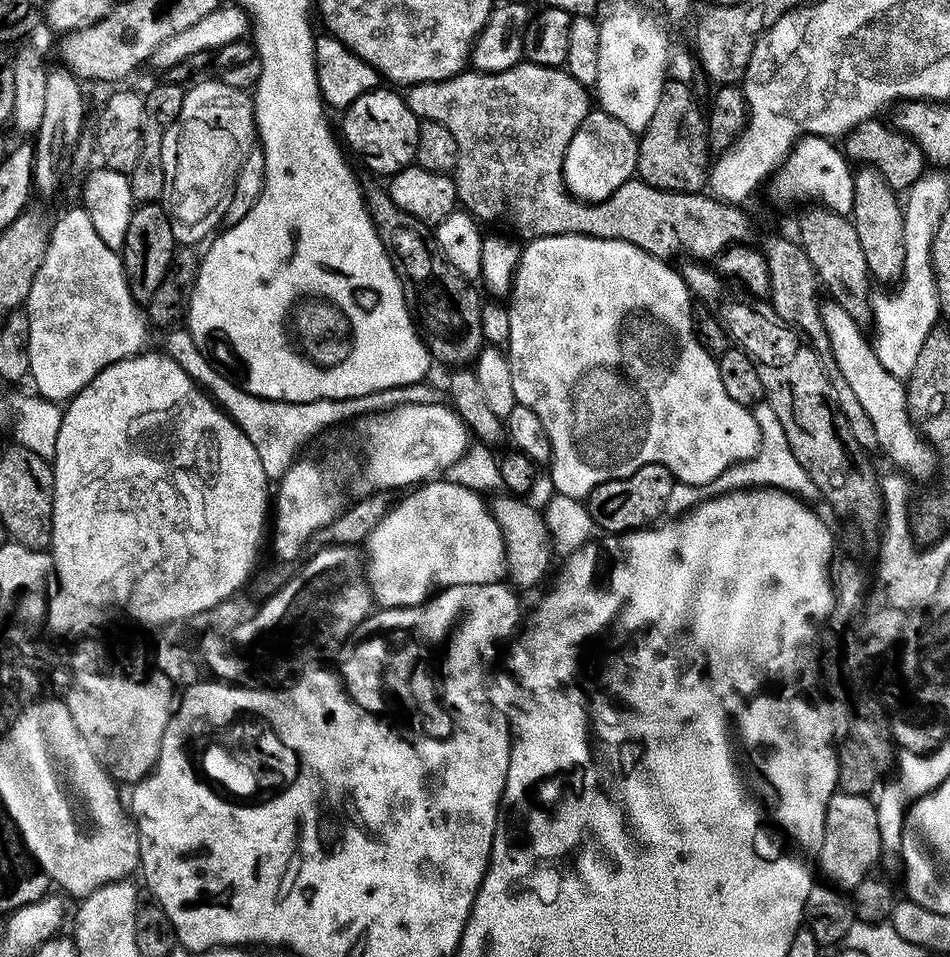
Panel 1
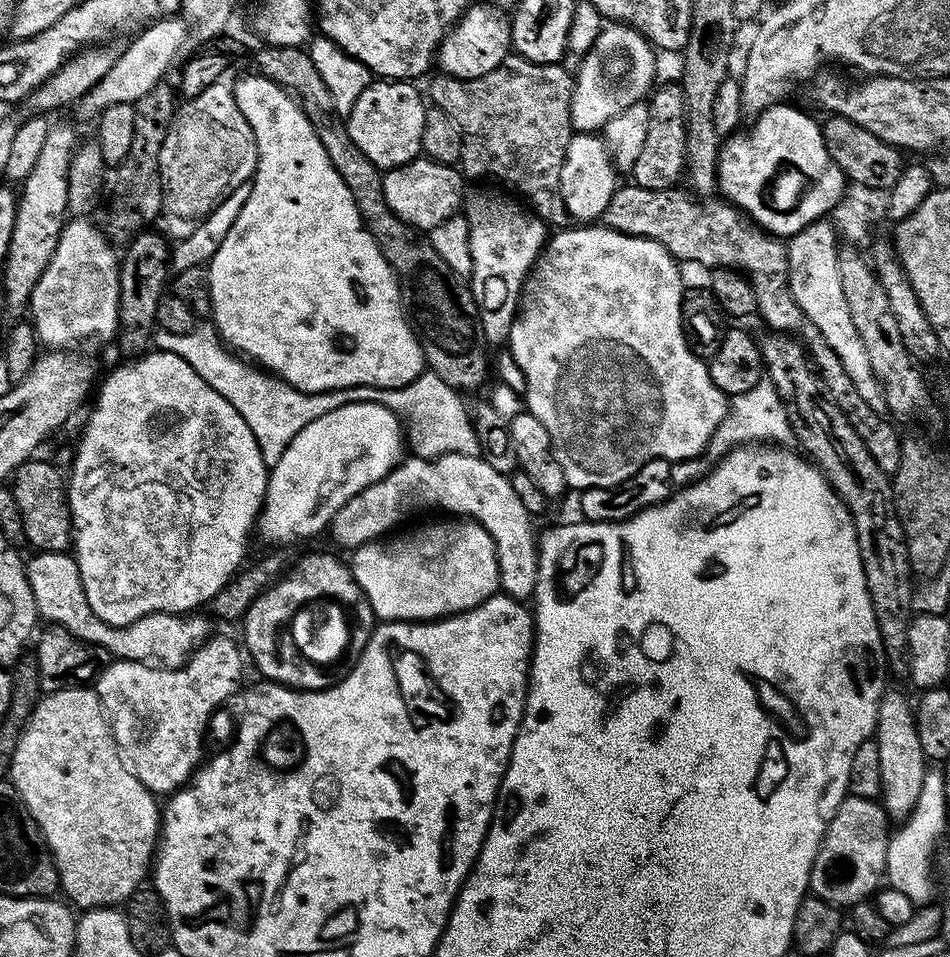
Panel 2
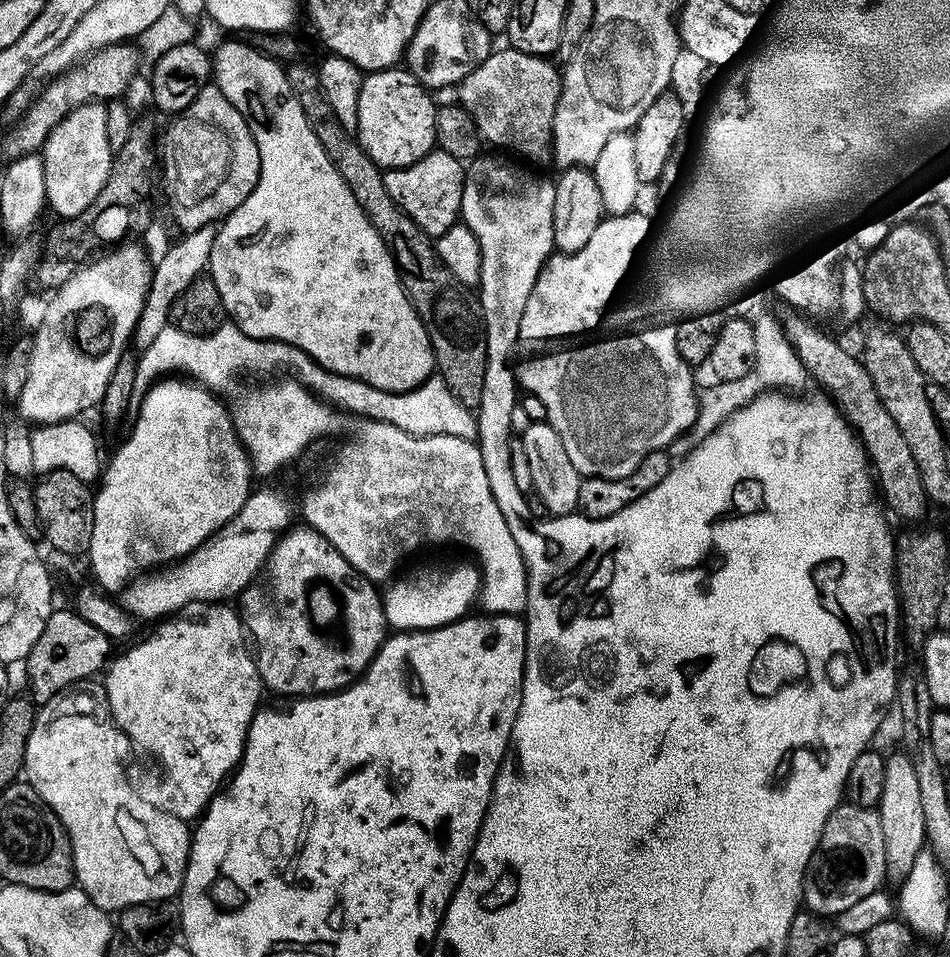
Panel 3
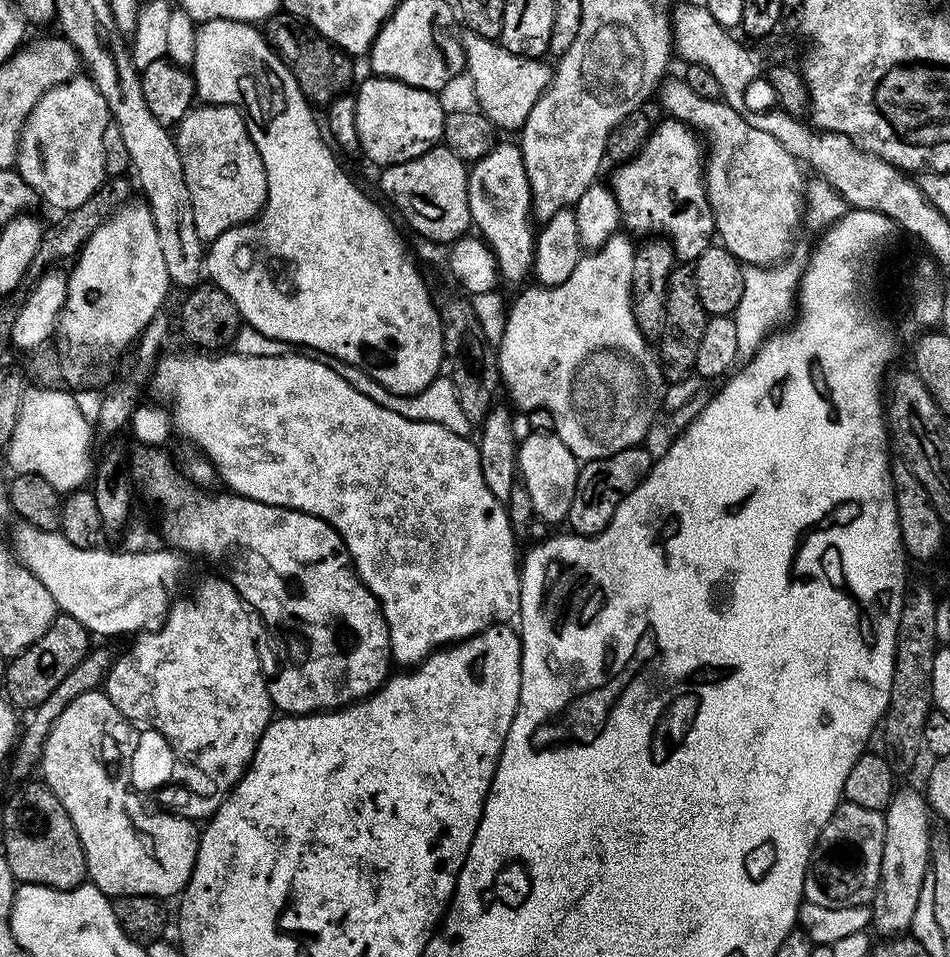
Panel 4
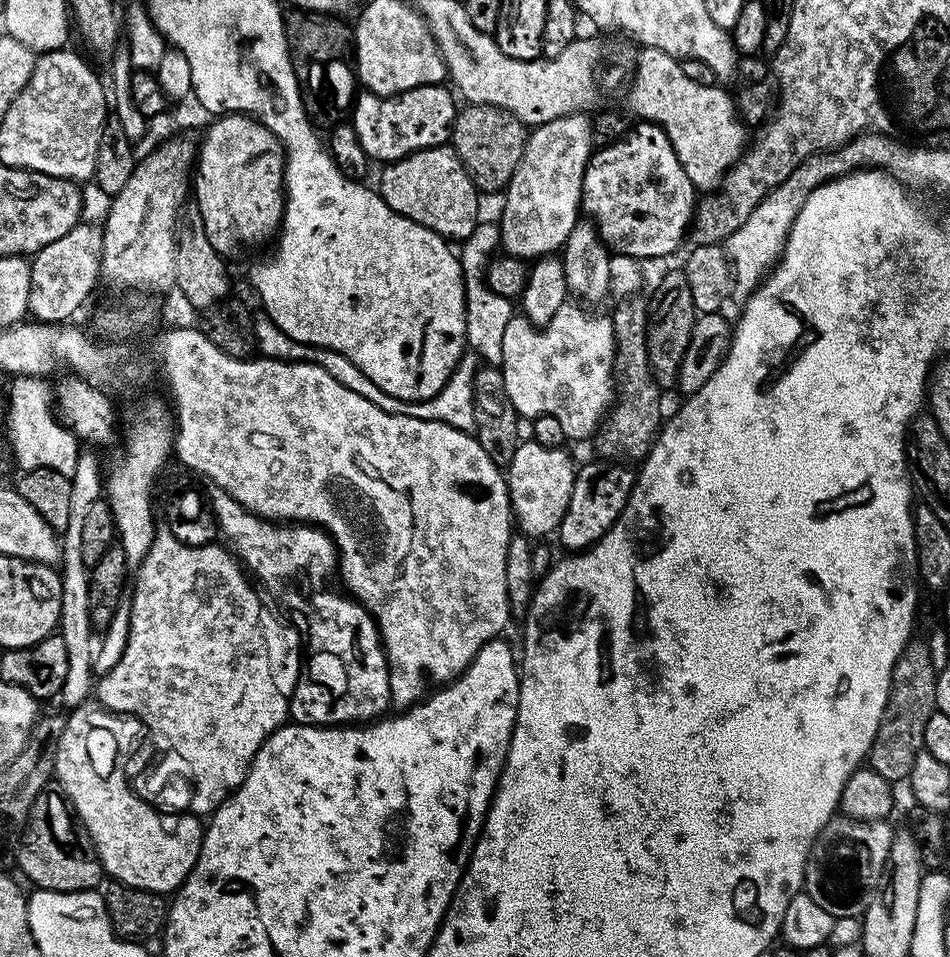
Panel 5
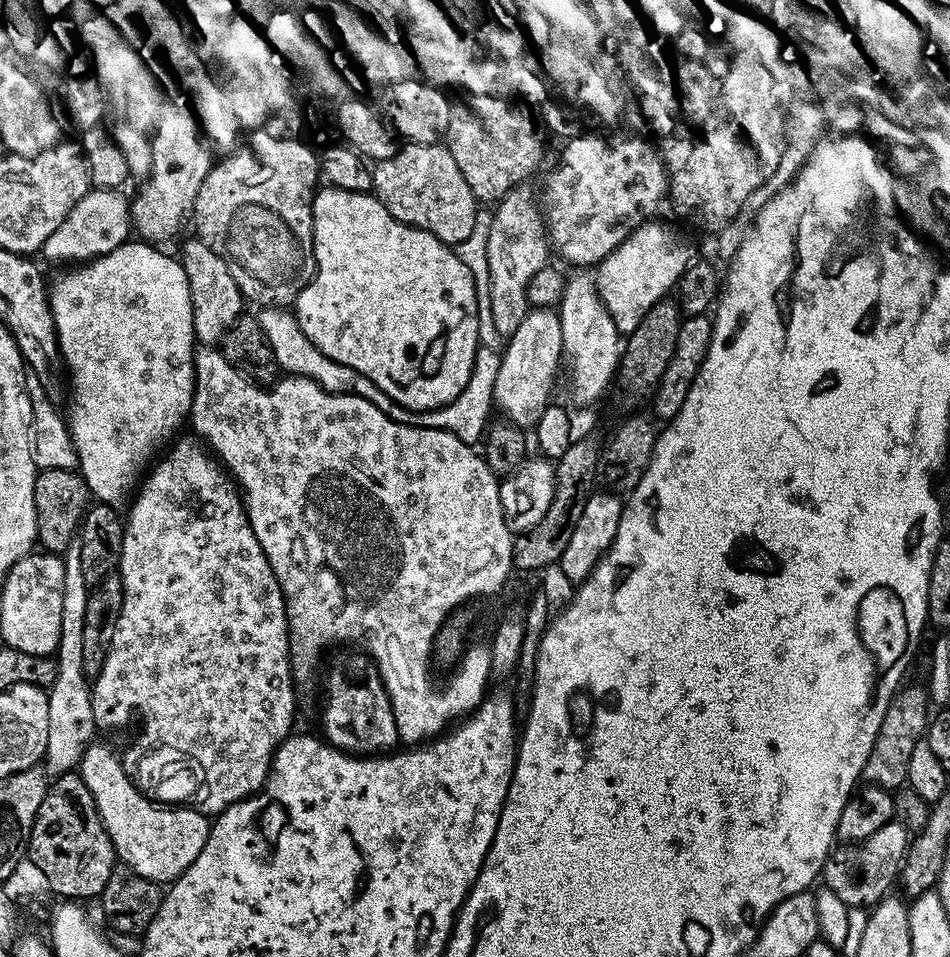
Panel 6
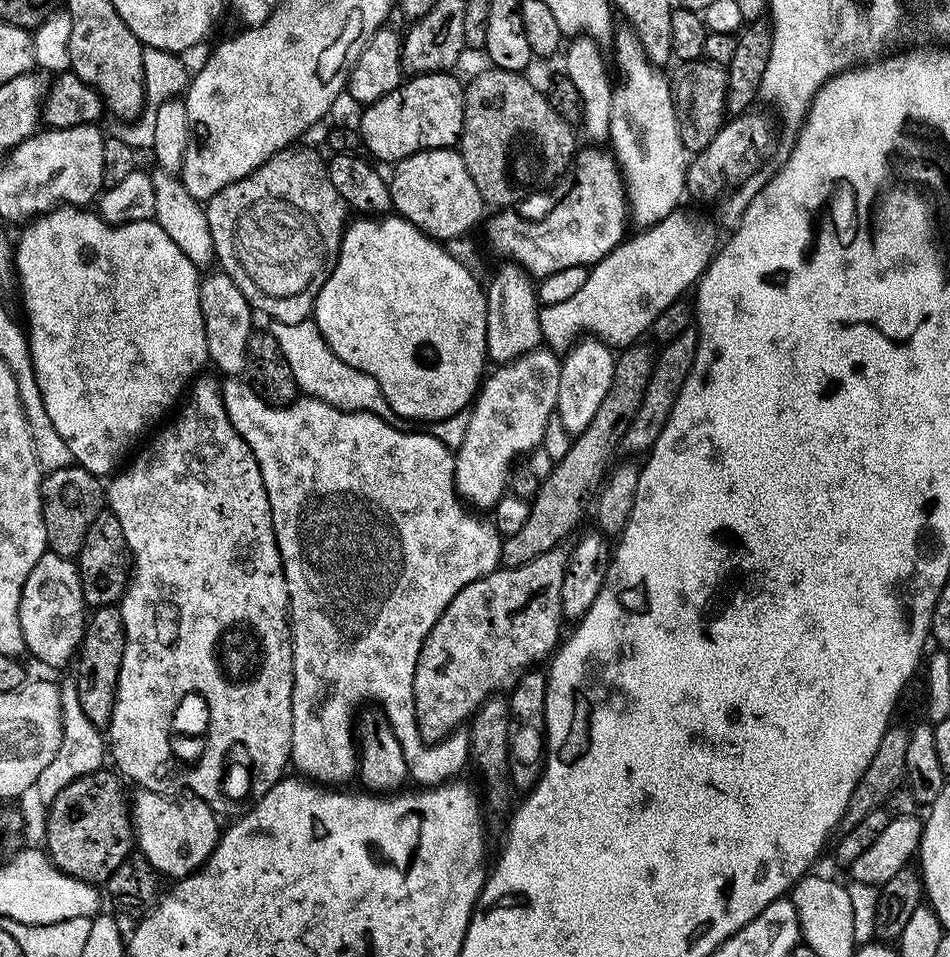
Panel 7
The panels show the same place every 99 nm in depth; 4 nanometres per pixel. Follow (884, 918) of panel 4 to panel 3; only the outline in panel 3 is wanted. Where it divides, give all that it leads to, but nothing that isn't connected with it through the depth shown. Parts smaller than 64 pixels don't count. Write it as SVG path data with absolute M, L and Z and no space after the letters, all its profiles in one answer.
M899 750L886 759L886 783L882 786L882 798L878 811L882 818L882 838L886 838L887 879L900 882L910 874L914 858L925 851L924 815L922 814L922 790L918 787L918 774L907 751Z

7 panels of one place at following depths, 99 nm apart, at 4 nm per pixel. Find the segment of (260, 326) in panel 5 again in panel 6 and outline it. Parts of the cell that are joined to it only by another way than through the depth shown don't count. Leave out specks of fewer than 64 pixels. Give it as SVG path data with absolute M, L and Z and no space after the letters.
M264 306L259 309L258 319L262 326L262 334L266 334L266 342L270 342L270 350L274 350L276 366L281 373L290 376L305 376L307 380L313 380L319 388L324 388L327 392L337 392L340 396L366 398L366 402L378 406L378 410L382 410L382 414L386 414L386 418L399 424L412 424L416 428L433 428L453 432L459 440L473 446L479 445L483 441L486 429L490 424L488 415L494 412L494 381L498 378L501 357L499 351L484 347L477 348L470 382L466 382L466 390L462 390L462 394L458 394L458 398L454 398L454 402L429 412L409 412L401 404L395 404L385 392L378 390L378 386L374 386L374 382L370 382L370 378L358 374L358 370L354 370L350 366L342 366L342 362L334 362L334 358L326 358L326 354L322 354L322 350L318 350L318 346L314 346L314 342L310 342L310 338L306 338L306 334L302 334L296 317L291 311Z

